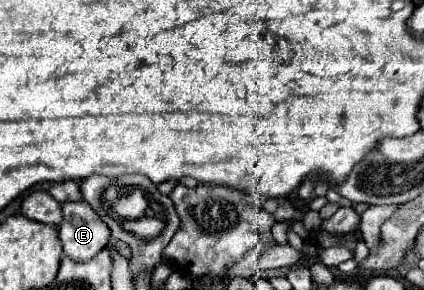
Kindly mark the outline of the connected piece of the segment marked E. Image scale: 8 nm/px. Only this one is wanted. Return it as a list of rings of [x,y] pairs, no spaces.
[[[86,201],[62,203],[62,221],[58,225],[64,255],[74,261],[92,259],[110,239],[110,229],[100,221]]]

